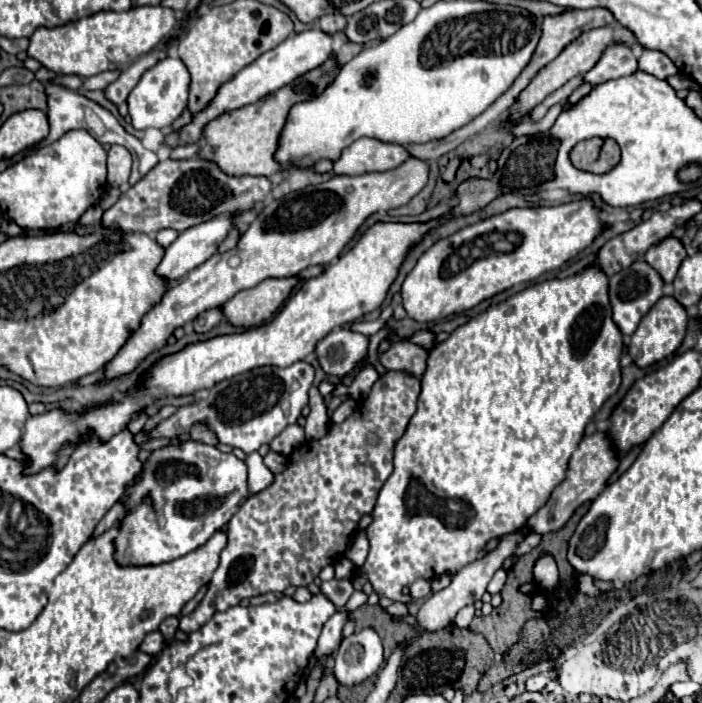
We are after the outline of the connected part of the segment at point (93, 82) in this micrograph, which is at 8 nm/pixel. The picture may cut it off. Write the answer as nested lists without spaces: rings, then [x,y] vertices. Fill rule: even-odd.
[[[104,71],[104,73],[98,73],[98,75],[94,75],[94,77],[84,79],[84,87],[90,89],[90,91],[94,91],[94,89],[104,91],[112,81],[116,81],[118,75],[120,75],[120,71]]]

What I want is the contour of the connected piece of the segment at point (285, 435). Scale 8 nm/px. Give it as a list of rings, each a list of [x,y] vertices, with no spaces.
[[[294,423],[294,425],[288,425],[280,435],[272,439],[270,449],[276,453],[290,455],[292,449],[298,449],[302,443],[304,443],[304,429],[298,423]]]

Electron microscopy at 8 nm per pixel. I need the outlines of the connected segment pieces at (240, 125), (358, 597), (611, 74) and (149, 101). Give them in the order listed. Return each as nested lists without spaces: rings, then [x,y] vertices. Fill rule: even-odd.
[[[328,59],[322,67],[306,73],[304,77],[298,77],[290,85],[262,97],[256,103],[244,105],[240,109],[226,111],[206,123],[202,137],[200,137],[200,159],[216,163],[226,175],[254,175],[254,177],[272,177],[280,171],[276,161],[272,161],[272,153],[276,151],[276,139],[280,137],[280,129],[284,127],[284,117],[288,109],[296,101],[306,101],[308,97],[314,97],[324,89],[324,85],[332,83],[332,77],[336,77],[338,65],[334,59]]]
[[[354,591],[352,597],[348,599],[348,603],[346,603],[344,607],[340,607],[340,611],[354,611],[354,609],[358,609],[360,605],[364,605],[366,599],[368,599],[366,593],[362,593],[362,591]]]
[[[616,45],[616,49],[608,49],[608,53],[604,53],[600,65],[596,65],[592,73],[584,75],[584,81],[592,85],[600,85],[610,79],[632,75],[634,71],[638,71],[638,61],[632,49],[624,49],[624,45]]]
[[[166,57],[166,59],[158,61],[152,69],[148,69],[140,77],[138,85],[132,89],[132,93],[128,97],[128,109],[130,109],[132,125],[136,129],[170,127],[174,123],[174,119],[178,119],[182,115],[182,111],[186,109],[188,87],[190,87],[190,73],[188,73],[188,69],[180,57]]]

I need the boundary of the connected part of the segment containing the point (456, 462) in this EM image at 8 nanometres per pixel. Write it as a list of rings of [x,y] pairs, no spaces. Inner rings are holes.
[[[590,267],[574,277],[566,279],[552,279],[544,283],[536,283],[514,297],[506,299],[500,305],[488,307],[482,315],[470,319],[466,325],[458,327],[446,341],[436,345],[430,351],[426,375],[422,375],[422,393],[418,397],[418,409],[408,423],[406,433],[396,441],[394,447],[394,473],[388,477],[384,487],[380,489],[378,501],[372,509],[372,523],[366,527],[368,535],[368,557],[362,567],[356,569],[356,575],[366,575],[372,583],[374,591],[380,597],[388,597],[392,601],[410,602],[412,598],[402,593],[404,587],[410,587],[416,579],[432,579],[434,575],[456,573],[464,565],[480,559],[486,555],[484,547],[490,539],[502,537],[506,533],[518,531],[528,517],[532,517],[540,507],[546,505],[554,487],[564,481],[568,471],[568,461],[572,453],[578,449],[578,443],[584,437],[584,429],[594,413],[604,405],[604,401],[614,395],[620,387],[620,353],[622,353],[622,333],[616,329],[612,321],[612,309],[608,301],[608,279],[600,269]],[[448,499],[458,499],[470,509],[444,509]]]

